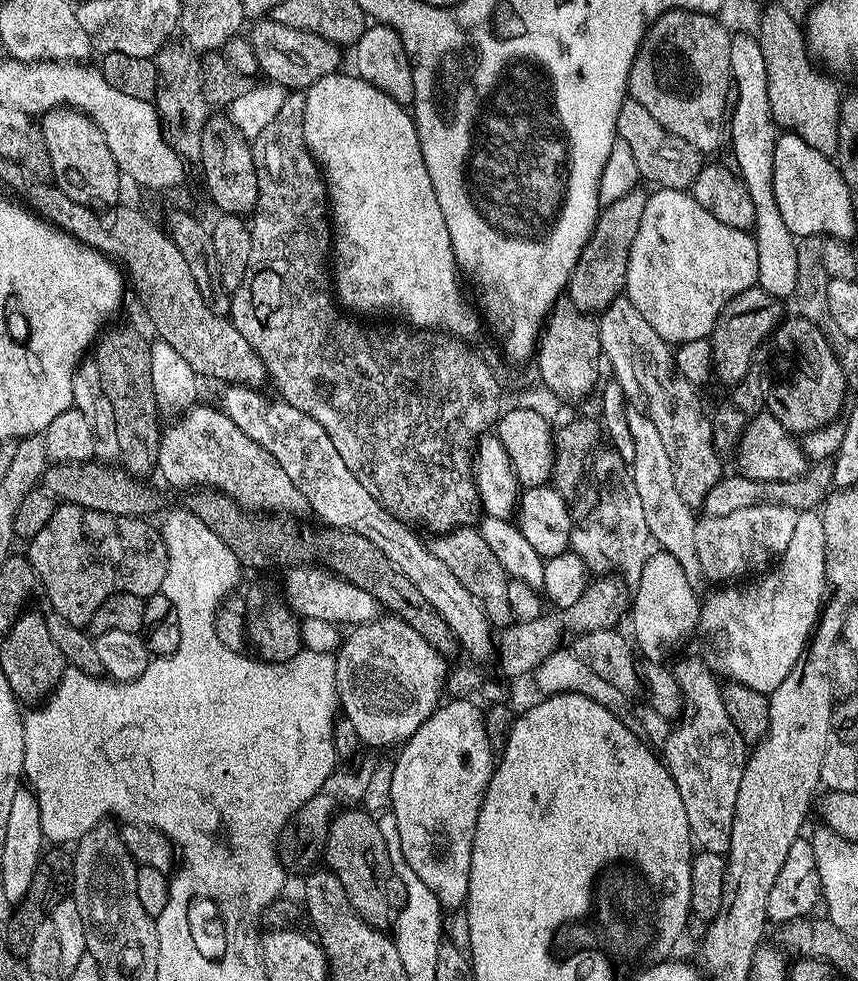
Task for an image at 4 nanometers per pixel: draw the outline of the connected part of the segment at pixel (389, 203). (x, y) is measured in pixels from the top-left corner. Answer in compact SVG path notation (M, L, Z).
M337 74L327 76L314 82L304 92L306 110L304 111L304 137L306 146L312 153L324 178L330 201L330 223L334 229L332 248L334 249L334 296L349 313L352 312L388 312L393 308L405 316L407 323L419 326L424 330L439 330L457 338L469 338L482 325L482 316L475 307L468 305L464 292L460 289L461 273L456 267L456 255L450 238L450 230L446 230L446 218L442 214L442 206L438 206L438 194L434 194L434 182L430 182L430 170L426 170L426 158L422 158L422 146L418 138L416 121L409 109L403 104L394 102L390 94L382 94L370 82L361 80L355 74Z

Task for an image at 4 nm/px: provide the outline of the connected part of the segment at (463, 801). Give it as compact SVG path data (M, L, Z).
M452 698L447 702L441 703L440 707L432 713L432 716L426 718L426 722L422 722L422 726L418 726L416 733L404 741L399 749L399 752L401 751L400 757L397 758L396 765L392 768L392 781L388 784L388 796L392 799L390 811L397 819L402 854L405 855L410 870L418 874L422 882L437 895L438 902L444 910L450 910L450 908L463 909L465 907L468 898L468 887L470 886L470 854L472 853L472 843L474 842L474 830L478 826L478 810L482 806L488 783L494 771L494 749L491 742L486 738L484 712L482 708L479 708L476 704L471 704L471 702L472 700L468 698Z

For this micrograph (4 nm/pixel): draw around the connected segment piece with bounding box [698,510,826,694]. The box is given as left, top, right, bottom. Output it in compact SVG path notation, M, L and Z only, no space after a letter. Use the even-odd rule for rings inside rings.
M801 511L796 517L794 538L790 538L790 546L778 557L775 567L756 578L761 580L746 585L744 589L736 588L740 586L720 586L717 592L703 597L698 628L700 632L704 631L704 640L716 659L715 671L721 677L728 676L724 678L742 686L750 686L750 690L761 694L771 694L775 688L782 686L782 678L794 670L808 647L812 629L820 619L820 609L826 600L825 558L826 530L822 530L819 511Z

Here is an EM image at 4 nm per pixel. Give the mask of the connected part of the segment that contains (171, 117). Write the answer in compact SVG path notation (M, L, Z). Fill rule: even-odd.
M175 42L164 45L154 57L158 85L153 103L160 116L161 131L167 142L187 161L197 161L201 154L202 130L210 115L210 105L201 88L202 68L199 57L190 48Z

